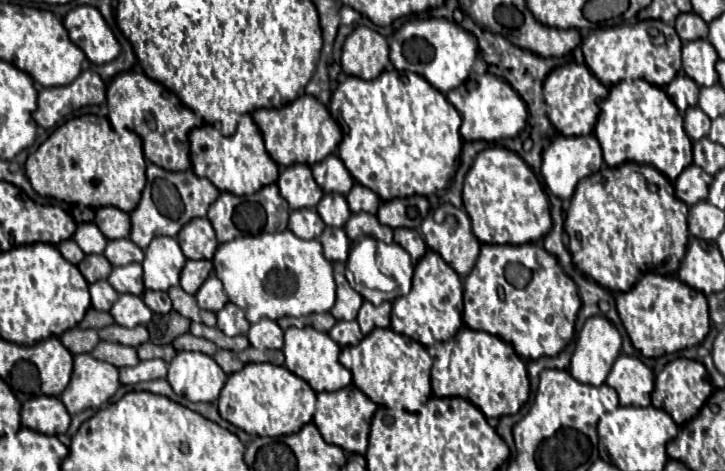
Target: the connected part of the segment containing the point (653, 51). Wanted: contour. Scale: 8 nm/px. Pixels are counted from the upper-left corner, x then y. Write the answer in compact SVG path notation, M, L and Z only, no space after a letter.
M656 19L638 21L634 25L616 25L616 27L594 29L582 41L582 53L584 53L584 61L586 61L588 69L606 87L622 81L626 75L642 77L648 83L658 85L658 87L668 85L682 69L680 47L682 47L682 41L676 35L676 29L662 21L656 21Z

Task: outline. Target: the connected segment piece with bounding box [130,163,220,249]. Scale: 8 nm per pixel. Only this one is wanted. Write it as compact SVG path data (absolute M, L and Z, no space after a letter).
M148 163L146 167L146 187L142 191L142 199L136 205L134 211L130 211L130 239L146 249L150 241L158 235L170 235L176 237L176 233L194 217L204 217L210 203L216 201L220 191L208 181L196 177L190 169L188 171L166 171L154 163Z

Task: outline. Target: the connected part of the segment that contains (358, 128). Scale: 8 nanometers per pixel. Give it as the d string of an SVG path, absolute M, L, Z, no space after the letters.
M384 71L376 79L364 81L358 77L348 77L332 93L330 113L338 121L344 139L338 147L338 155L344 161L346 169L358 183L372 187L380 199L388 201L394 197L408 195L432 195L438 189L444 189L448 179L454 177L458 159L460 159L460 115L448 103L446 95L432 87L422 75L412 71Z

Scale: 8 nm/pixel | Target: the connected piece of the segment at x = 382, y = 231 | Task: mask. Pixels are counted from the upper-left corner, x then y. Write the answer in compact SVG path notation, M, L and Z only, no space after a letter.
M354 213L348 223L344 225L346 229L346 235L350 239L358 239L358 237L374 237L378 241L384 241L384 243L394 243L392 239L392 229L390 227L384 227L376 215L370 215L370 213Z

